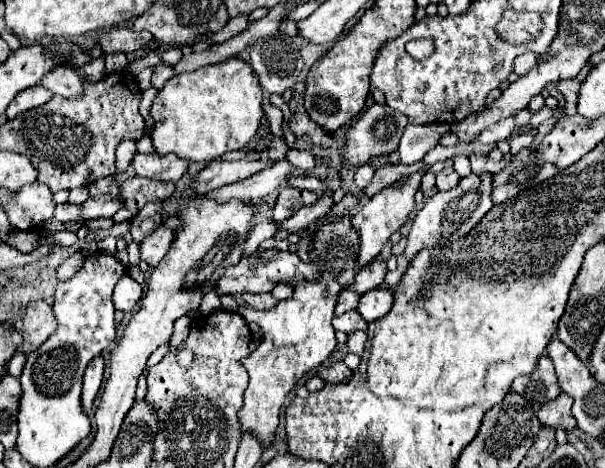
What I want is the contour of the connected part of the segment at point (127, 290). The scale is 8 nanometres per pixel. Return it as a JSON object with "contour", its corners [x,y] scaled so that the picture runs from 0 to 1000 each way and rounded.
{"contour":[[[205,588],[192,618],[188,618],[188,630],[185,630],[185,643],[188,643],[188,656],[195,665],[218,665],[225,656],[225,647],[231,643],[235,635],[235,613],[215,592],[215,588]]]}

